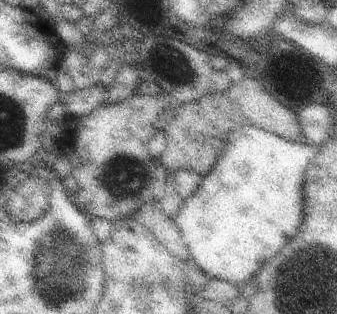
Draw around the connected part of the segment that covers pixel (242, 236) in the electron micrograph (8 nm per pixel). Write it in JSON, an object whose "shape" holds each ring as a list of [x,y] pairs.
{"shape":[[[243,127],[231,131],[227,145],[221,151],[221,159],[211,173],[203,177],[199,191],[183,203],[179,215],[175,217],[183,243],[199,269],[203,269],[211,279],[231,283],[245,293],[247,289],[255,287],[255,277],[259,275],[263,261],[277,255],[283,245],[299,233],[305,217],[305,173],[317,151],[319,145],[291,143],[267,133],[261,127]]]}

